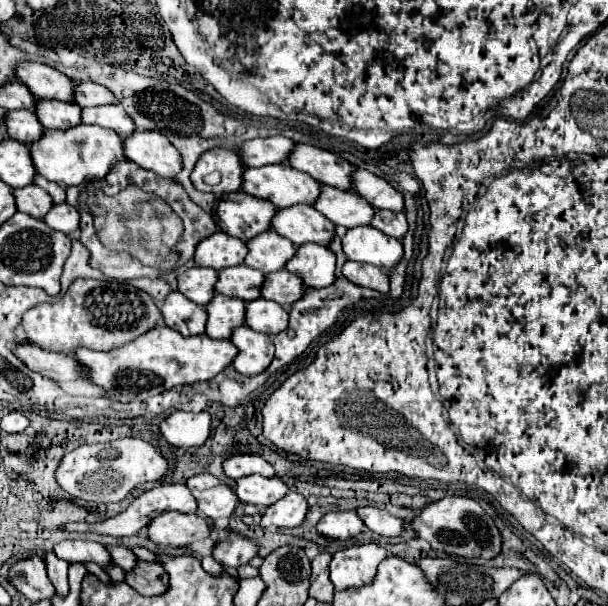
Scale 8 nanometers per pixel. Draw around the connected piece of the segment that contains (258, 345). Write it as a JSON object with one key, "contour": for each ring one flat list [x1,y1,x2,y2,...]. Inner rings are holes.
{"contour":[[247,325,233,331,231,343,239,349,237,357,233,359,233,367,243,375,263,373,275,357,273,339,265,333,249,329]]}

